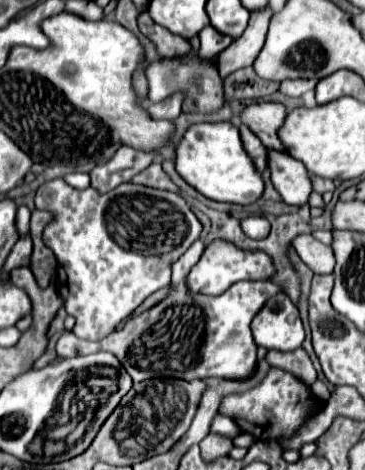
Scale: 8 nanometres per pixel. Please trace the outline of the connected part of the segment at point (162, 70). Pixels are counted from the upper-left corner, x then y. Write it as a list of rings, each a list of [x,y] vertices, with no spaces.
[[[189,55],[183,59],[165,59],[165,61],[151,61],[145,77],[149,81],[149,101],[157,103],[165,99],[169,93],[187,91],[187,97],[183,101],[185,113],[215,113],[225,105],[225,91],[223,91],[223,79],[219,77],[215,65],[211,61],[201,63],[197,57]]]

